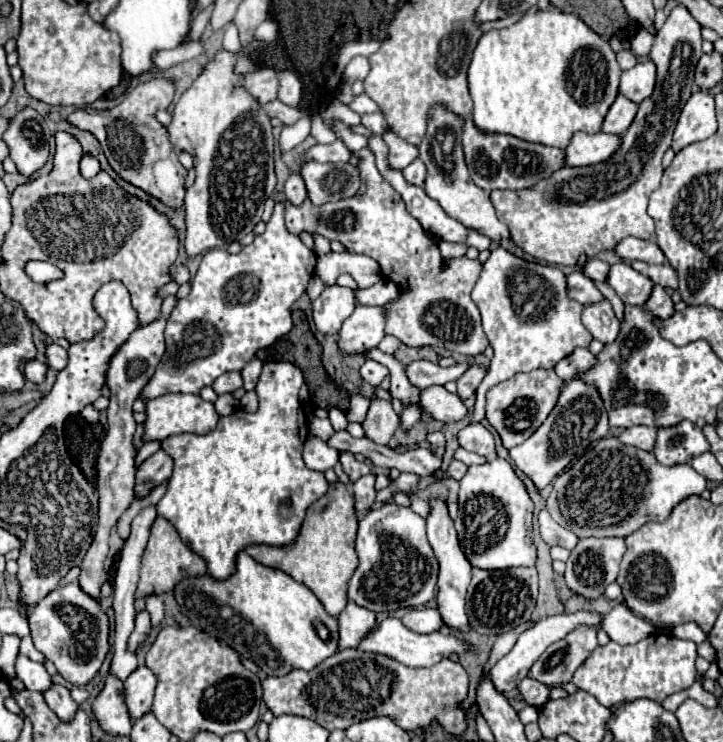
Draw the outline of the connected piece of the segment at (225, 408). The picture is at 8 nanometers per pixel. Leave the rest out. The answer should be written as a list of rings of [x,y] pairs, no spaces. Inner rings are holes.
[[[222,394],[222,396],[218,396],[218,400],[214,402],[214,406],[216,406],[216,412],[218,412],[220,416],[226,416],[226,414],[234,412],[234,410],[240,406],[240,402],[234,400],[230,394]]]

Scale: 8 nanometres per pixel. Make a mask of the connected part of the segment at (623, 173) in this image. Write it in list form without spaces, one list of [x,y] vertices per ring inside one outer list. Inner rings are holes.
[[[678,4],[670,12],[650,50],[650,60],[658,68],[654,94],[640,102],[632,126],[624,132],[622,148],[610,160],[586,168],[562,168],[550,180],[542,180],[538,188],[494,190],[490,194],[498,220],[508,226],[510,238],[526,254],[548,264],[574,266],[582,252],[596,256],[602,250],[612,250],[618,240],[628,236],[654,238],[654,220],[646,212],[648,198],[660,186],[662,156],[672,144],[674,126],[692,94],[694,70],[702,56],[700,32],[700,22],[686,6]],[[560,196],[584,196],[584,202],[562,200]]]

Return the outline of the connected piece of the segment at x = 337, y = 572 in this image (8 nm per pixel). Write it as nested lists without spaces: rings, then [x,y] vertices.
[[[340,482],[330,484],[328,492],[310,504],[306,510],[306,518],[302,522],[300,534],[292,544],[286,546],[266,546],[266,544],[252,544],[246,548],[246,554],[250,554],[254,560],[258,560],[264,566],[278,568],[286,574],[290,574],[294,580],[308,586],[316,598],[324,604],[326,612],[330,616],[338,616],[342,608],[346,606],[346,584],[358,566],[354,540],[356,540],[356,528],[358,520],[354,514],[354,498],[342,486]]]

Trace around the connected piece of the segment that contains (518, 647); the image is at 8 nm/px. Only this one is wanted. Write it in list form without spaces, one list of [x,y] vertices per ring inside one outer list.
[[[574,612],[574,614],[558,614],[558,616],[550,616],[550,618],[544,618],[540,620],[536,626],[524,630],[518,638],[518,642],[514,644],[514,648],[502,656],[496,666],[490,670],[490,678],[494,680],[494,686],[500,690],[500,692],[508,692],[512,688],[518,686],[518,680],[526,678],[532,664],[538,660],[538,656],[552,644],[552,642],[558,642],[560,638],[564,638],[570,630],[574,630],[578,624],[594,624],[594,626],[600,626],[602,622],[602,616],[600,614],[592,614],[592,612]]]

